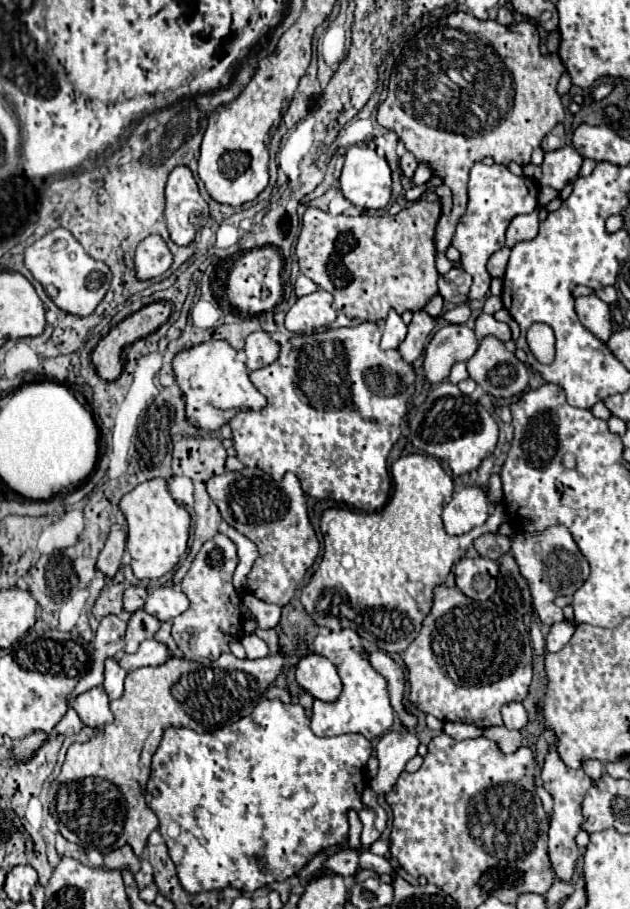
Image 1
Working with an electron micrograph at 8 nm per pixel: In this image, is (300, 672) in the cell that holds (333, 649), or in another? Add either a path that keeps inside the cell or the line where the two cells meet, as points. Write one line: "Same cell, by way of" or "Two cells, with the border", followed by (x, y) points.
Two cells, with the border (314, 652), (318, 652), (321, 655), (324, 655), (327, 659), (332, 660), (334, 666), (337, 667), (339, 677), (342, 681), (342, 692)

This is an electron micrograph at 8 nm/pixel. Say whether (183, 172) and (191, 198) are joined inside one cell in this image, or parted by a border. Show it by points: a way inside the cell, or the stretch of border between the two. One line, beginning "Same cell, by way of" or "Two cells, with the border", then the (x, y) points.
Same cell, by way of (185, 186)

